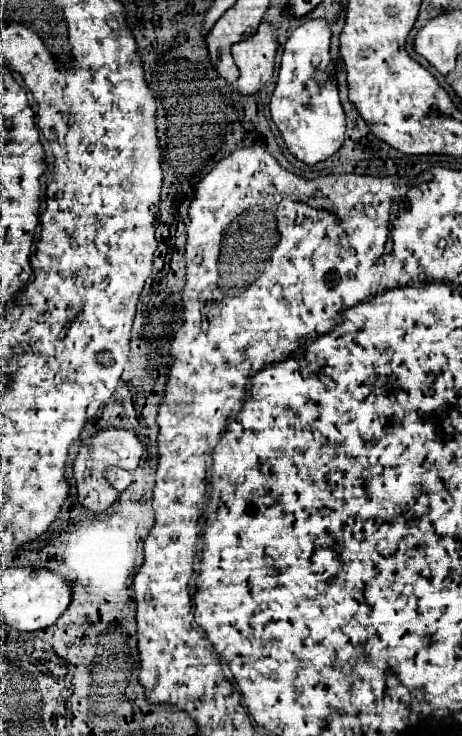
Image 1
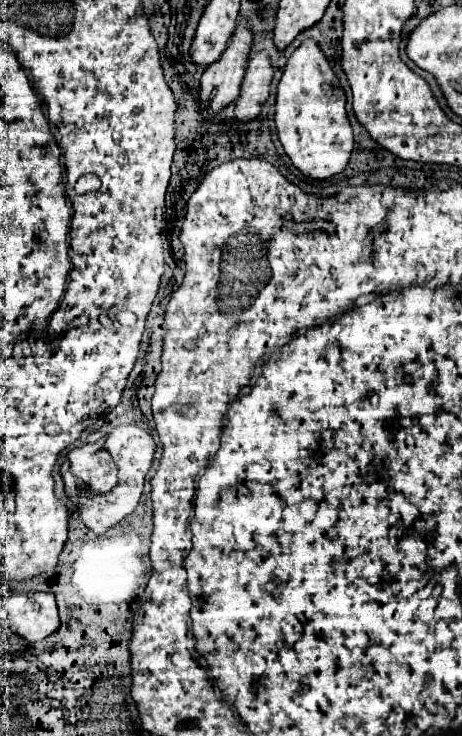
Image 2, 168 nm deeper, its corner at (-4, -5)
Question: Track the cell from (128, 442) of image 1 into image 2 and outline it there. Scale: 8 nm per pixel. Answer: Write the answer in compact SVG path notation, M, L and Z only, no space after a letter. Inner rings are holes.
M115 427L115 429L111 429L107 433L105 449L109 449L109 453L111 453L111 457L113 457L113 461L117 463L117 469L119 469L119 483L109 493L97 495L87 487L79 487L77 477L73 477L71 471L69 471L69 461L63 461L63 465L61 465L61 475L63 475L63 483L65 483L65 495L79 509L79 513L81 513L79 517L85 523L85 527L91 529L95 535L103 535L107 529L115 527L121 519L131 515L135 511L135 507L139 505L145 475L147 475L147 471L151 469L151 463L153 463L155 441L141 427Z

